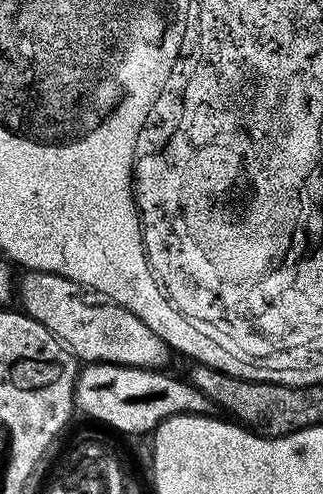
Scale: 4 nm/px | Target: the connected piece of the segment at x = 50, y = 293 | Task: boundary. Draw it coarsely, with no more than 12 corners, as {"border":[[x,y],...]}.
{"border":[[26,271],[21,312],[82,363],[165,370],[148,323],[55,273]]}

